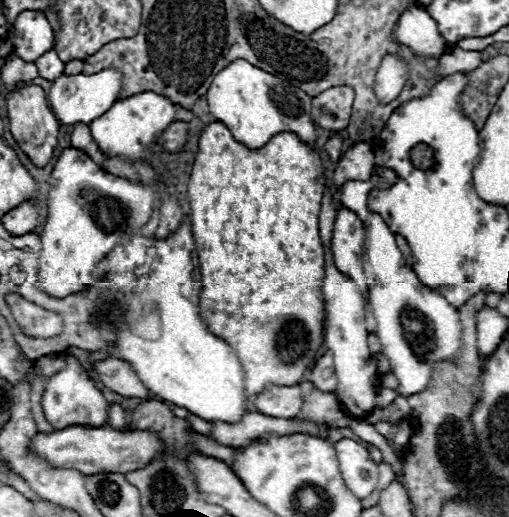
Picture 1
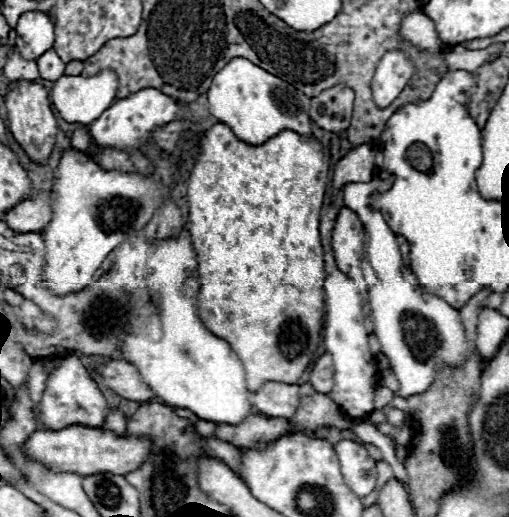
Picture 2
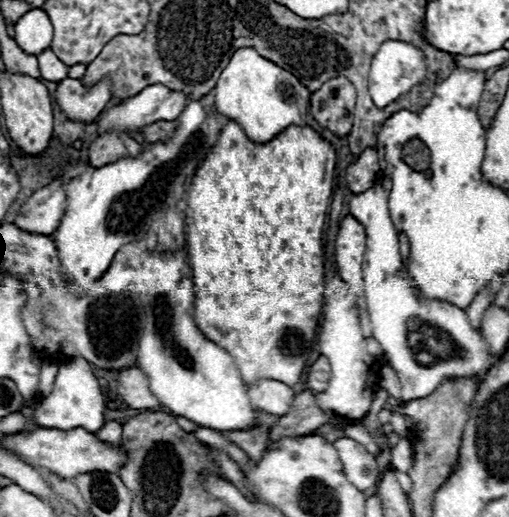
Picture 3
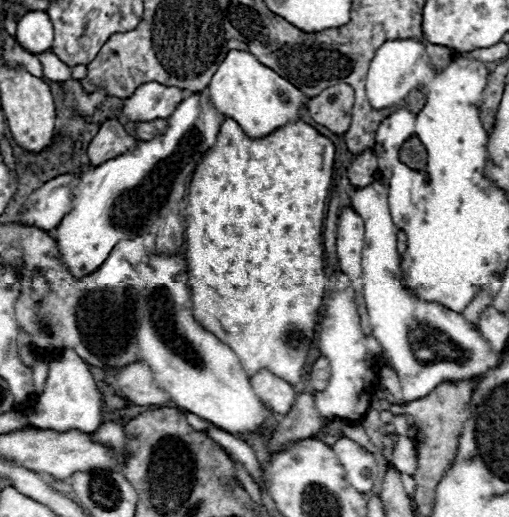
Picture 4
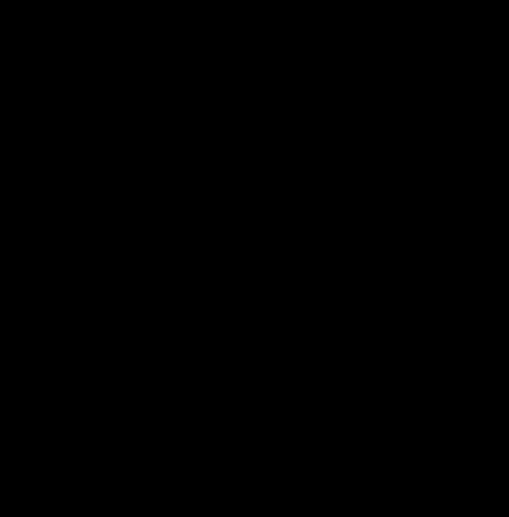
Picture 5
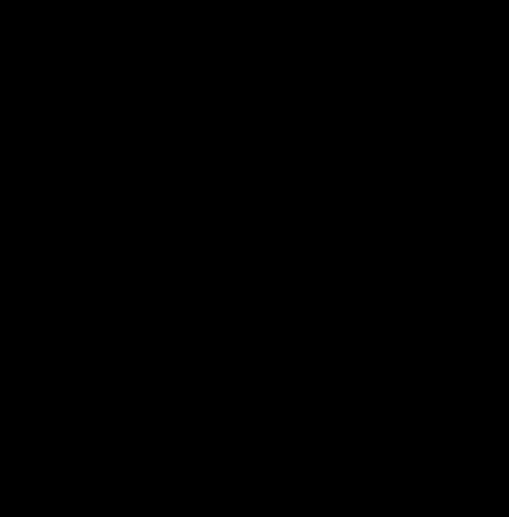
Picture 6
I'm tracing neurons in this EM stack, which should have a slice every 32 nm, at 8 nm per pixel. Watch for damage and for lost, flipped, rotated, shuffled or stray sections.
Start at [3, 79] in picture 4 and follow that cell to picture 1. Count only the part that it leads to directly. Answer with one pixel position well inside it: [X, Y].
[36, 128]

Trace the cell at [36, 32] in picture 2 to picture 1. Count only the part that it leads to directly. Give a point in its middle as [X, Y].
[33, 36]

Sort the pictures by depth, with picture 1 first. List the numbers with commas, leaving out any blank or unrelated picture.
1, 2, 3, 4

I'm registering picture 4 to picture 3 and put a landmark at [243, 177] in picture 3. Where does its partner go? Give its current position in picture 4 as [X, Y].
[240, 172]

